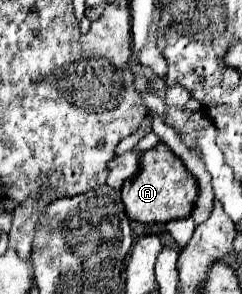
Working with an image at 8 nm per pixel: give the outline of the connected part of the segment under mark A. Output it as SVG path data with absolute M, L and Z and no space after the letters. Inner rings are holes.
M164 143L148 149L140 157L140 169L122 187L122 201L126 213L134 221L142 223L168 223L174 219L190 217L194 201L198 197L198 183L194 175L184 167L182 159Z

